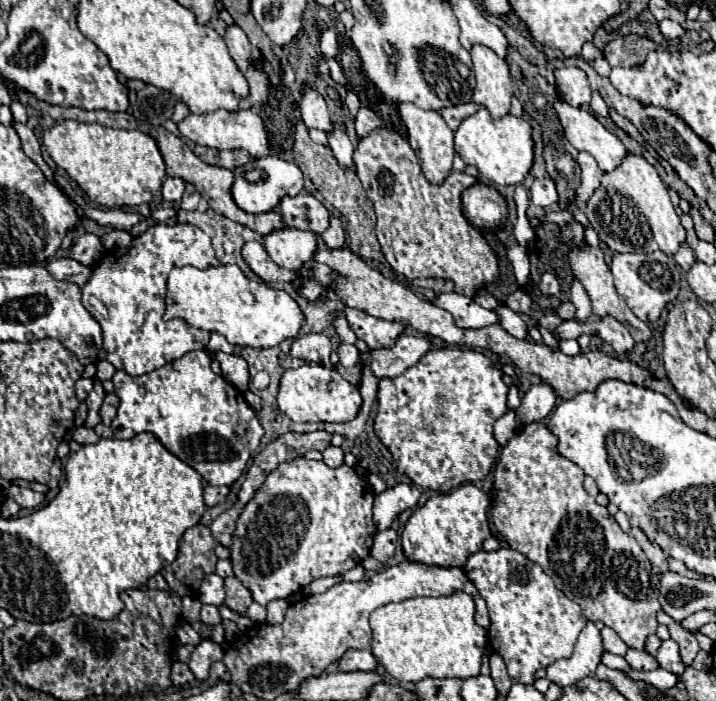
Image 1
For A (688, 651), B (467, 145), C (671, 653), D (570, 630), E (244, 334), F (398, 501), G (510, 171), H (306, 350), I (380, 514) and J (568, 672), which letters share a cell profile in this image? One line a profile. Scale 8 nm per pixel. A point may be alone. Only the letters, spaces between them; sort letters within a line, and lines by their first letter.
A
B G
C
D
E
F I
H
J

